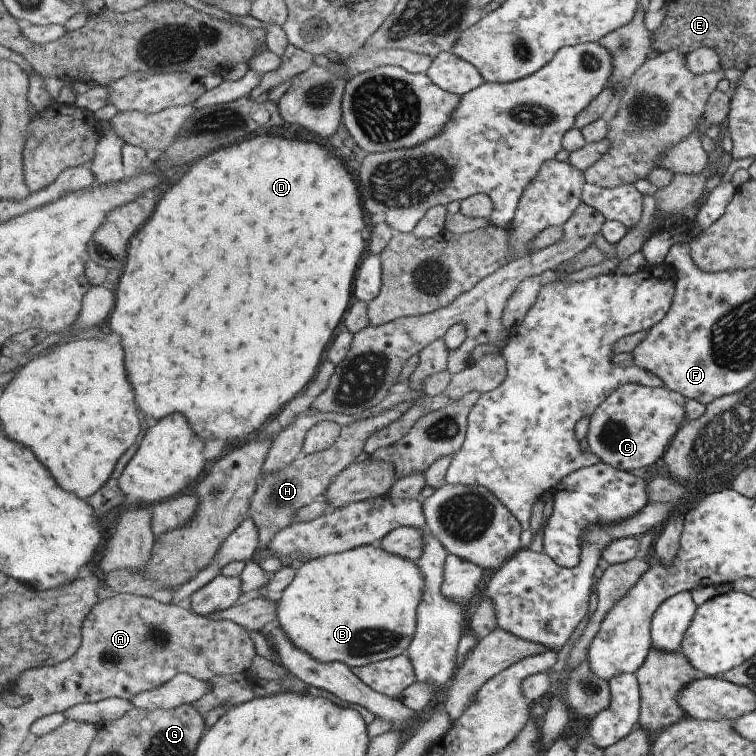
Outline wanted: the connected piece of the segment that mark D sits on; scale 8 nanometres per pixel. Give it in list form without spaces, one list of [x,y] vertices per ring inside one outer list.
[[[261,134],[241,144],[213,152],[211,156],[197,162],[171,190],[165,192],[165,196],[157,204],[157,214],[153,214],[145,230],[141,230],[141,234],[133,238],[133,246],[129,248],[129,262],[119,282],[117,304],[109,324],[113,332],[121,334],[125,342],[125,352],[127,352],[125,364],[129,370],[129,378],[137,390],[139,408],[153,418],[163,418],[173,412],[183,412],[187,414],[193,428],[189,426],[183,414],[165,418],[165,422],[157,420],[157,424],[155,420],[149,420],[150,427],[118,480],[118,488],[125,495],[126,501],[133,497],[137,499],[137,503],[147,502],[154,506],[169,500],[167,498],[177,496],[187,486],[197,482],[199,476],[205,472],[208,461],[205,456],[206,440],[220,439],[225,443],[247,440],[275,412],[285,408],[289,400],[293,400],[299,392],[307,389],[307,384],[310,384],[315,379],[315,374],[320,372],[319,366],[323,354],[331,344],[337,326],[343,324],[345,312],[351,307],[351,296],[354,296],[353,282],[367,248],[367,240],[363,236],[367,228],[366,213],[361,202],[361,192],[351,172],[323,144],[307,140],[285,140],[281,136],[271,136],[271,134]]]

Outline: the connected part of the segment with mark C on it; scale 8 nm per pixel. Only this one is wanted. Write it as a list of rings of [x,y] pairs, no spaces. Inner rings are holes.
[[[638,383],[619,386],[611,396],[590,415],[590,428],[587,434],[589,451],[602,463],[609,464],[621,471],[639,470],[654,465],[665,455],[665,450],[672,438],[680,434],[681,426],[689,422],[689,398],[675,390],[647,387]]]

